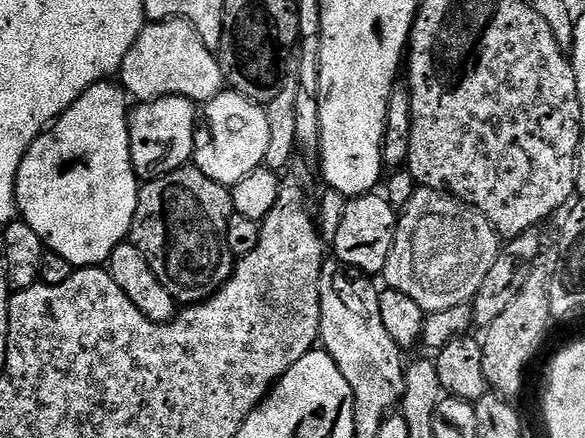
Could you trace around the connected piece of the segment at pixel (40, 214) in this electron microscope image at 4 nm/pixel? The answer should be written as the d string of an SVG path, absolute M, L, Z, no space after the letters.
M116 82L90 86L26 150L16 179L16 207L19 215L42 238L45 249L62 254L73 269L107 265L114 249L129 239L142 187L130 158L128 118L130 100Z

